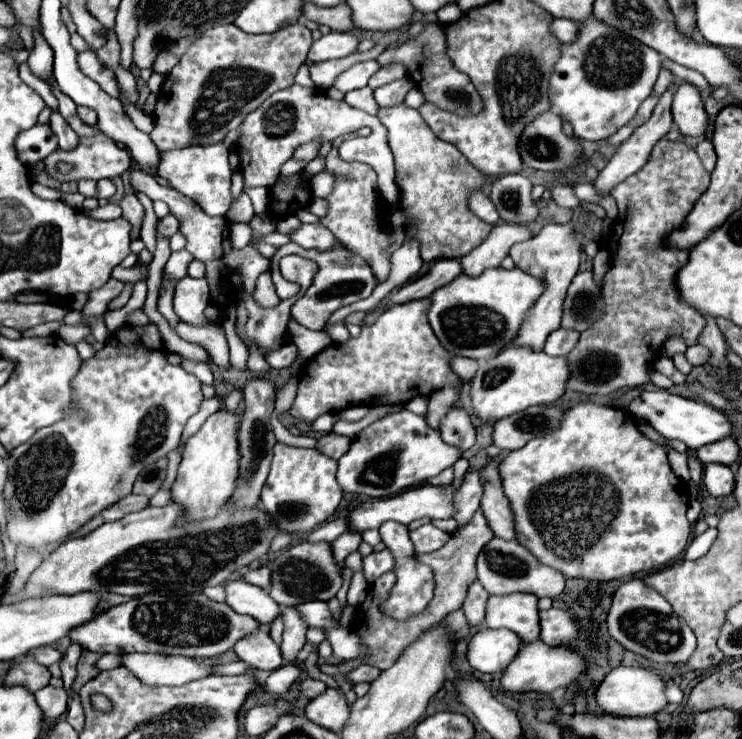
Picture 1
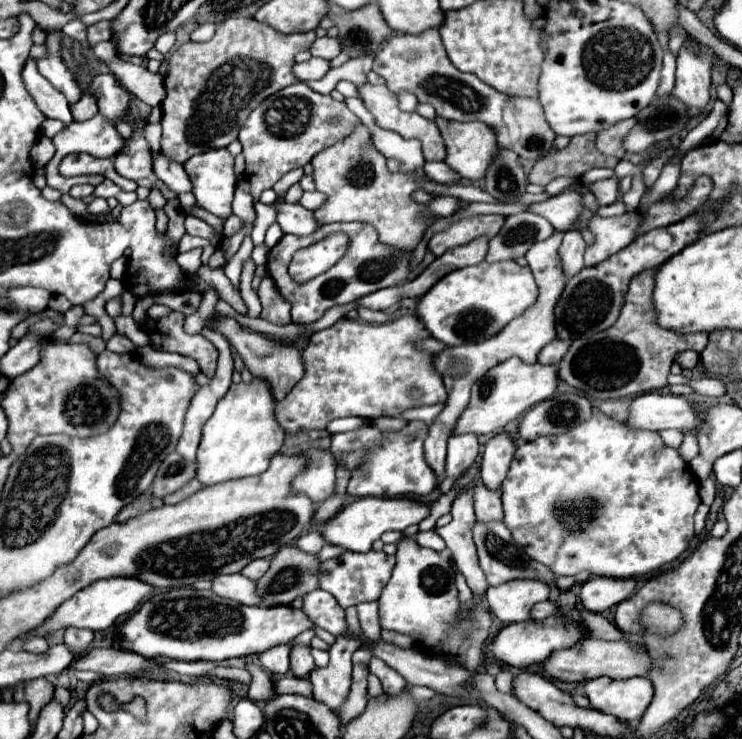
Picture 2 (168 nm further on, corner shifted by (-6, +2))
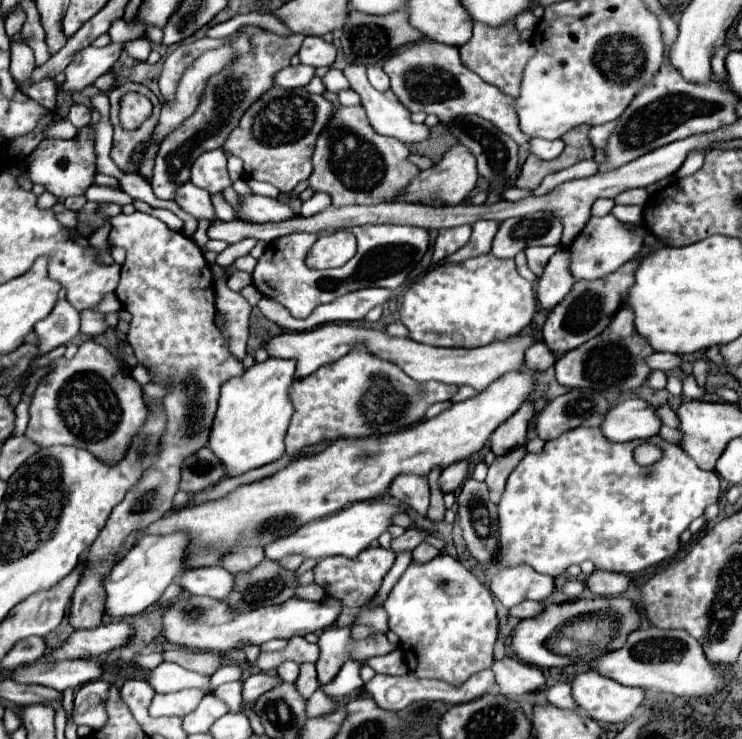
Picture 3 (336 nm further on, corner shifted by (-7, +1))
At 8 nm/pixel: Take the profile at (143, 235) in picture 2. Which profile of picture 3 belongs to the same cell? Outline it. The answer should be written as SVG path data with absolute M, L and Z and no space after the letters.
M136 211L132 215L116 215L110 217L110 223L110 243L126 251L116 295L132 315L128 343L134 347L136 359L150 371L152 383L168 391L162 399L168 423L154 465L146 469L122 503L112 509L106 527L86 555L86 569L72 595L70 623L74 629L94 629L100 625L100 611L104 611L106 599L104 579L122 559L120 551L126 537L142 533L150 523L172 509L180 485L180 463L208 445L218 409L220 385L244 373L242 361L230 353L226 337L214 325L214 277L200 247L190 237L172 231L166 223L148 213Z

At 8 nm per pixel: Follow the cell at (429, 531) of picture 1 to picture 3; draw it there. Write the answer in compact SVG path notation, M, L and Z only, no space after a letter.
M420 543L414 551L412 551L412 561L414 563L428 563L428 561L432 561L434 557L438 557L440 555L440 551L436 549L436 547L432 547L432 545L428 545L428 543Z

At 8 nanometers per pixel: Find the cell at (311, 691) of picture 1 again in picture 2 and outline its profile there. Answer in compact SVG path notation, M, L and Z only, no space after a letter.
M281 678L275 682L275 692L277 694L301 694L301 696L311 696L313 686L309 678Z

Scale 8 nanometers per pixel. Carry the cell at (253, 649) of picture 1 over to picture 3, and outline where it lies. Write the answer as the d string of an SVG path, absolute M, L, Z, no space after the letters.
M286 661L286 663L282 663L276 671L278 671L280 679L284 679L284 681L288 681L288 683L294 683L294 681L298 679L300 665L298 665L298 663L292 663L292 661Z

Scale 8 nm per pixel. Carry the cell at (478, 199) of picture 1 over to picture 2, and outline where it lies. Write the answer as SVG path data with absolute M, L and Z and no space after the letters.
M425 162L423 170L425 170L427 178L431 178L439 184L453 184L453 182L461 180L461 176L455 170L451 170L445 162Z

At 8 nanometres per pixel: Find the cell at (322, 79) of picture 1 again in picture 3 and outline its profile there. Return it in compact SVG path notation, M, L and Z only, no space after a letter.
M298 65L298 67L284 67L282 71L276 73L274 83L278 87L284 89L296 89L296 87L304 87L306 83L310 83L310 79L314 77L314 69L308 65Z

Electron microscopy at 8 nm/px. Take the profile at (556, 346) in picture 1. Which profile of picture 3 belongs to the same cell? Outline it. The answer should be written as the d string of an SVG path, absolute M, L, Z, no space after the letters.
M534 343L532 347L526 349L524 369L528 369L528 371L544 371L544 369L552 367L554 361L556 361L556 357L552 355L552 351L548 351L548 347L544 347L544 343Z

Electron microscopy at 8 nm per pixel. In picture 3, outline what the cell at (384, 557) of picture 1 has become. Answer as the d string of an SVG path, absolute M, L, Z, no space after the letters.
M368 547L364 549L358 557L348 559L348 557L328 557L318 561L318 565L314 567L314 581L332 597L338 597L344 607L354 607L360 609L364 603L368 603L368 599L372 599L376 595L376 591L382 585L384 575L390 571L390 567L394 565L396 553L384 547Z

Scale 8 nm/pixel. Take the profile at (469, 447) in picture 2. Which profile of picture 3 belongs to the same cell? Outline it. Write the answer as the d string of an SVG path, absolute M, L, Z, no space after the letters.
M460 461L460 463L454 463L450 467L446 467L442 473L440 473L440 491L442 493L454 493L466 479L466 473L468 473L468 461Z

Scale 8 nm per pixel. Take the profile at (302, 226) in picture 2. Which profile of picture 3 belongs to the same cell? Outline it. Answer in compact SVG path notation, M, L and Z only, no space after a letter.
M248 193L248 195L240 195L240 209L236 217L250 223L268 223L268 221L292 219L294 211L290 205L282 203L280 199Z

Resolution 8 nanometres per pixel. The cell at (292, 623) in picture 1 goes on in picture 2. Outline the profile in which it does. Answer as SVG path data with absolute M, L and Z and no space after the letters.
M293 642L291 644L291 656L289 656L289 660L291 660L293 674L299 676L299 678L305 678L315 668L313 656L311 656L311 648L305 646L305 644L295 644Z

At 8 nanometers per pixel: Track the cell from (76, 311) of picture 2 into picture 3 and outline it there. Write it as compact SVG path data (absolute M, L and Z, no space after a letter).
M115 293L107 294L102 302L95 307L95 311L102 312L104 314L117 312L122 308L122 303L118 299Z

